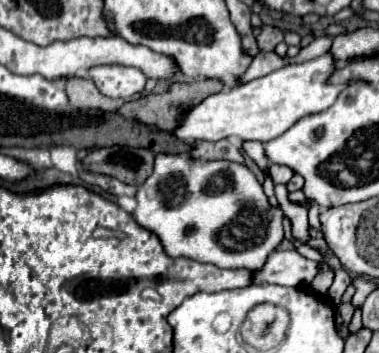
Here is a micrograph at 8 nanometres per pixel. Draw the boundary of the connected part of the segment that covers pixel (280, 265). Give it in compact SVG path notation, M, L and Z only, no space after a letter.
M276 250L262 270L254 272L254 284L268 282L280 286L304 286L320 274L320 264L304 258L296 250Z

